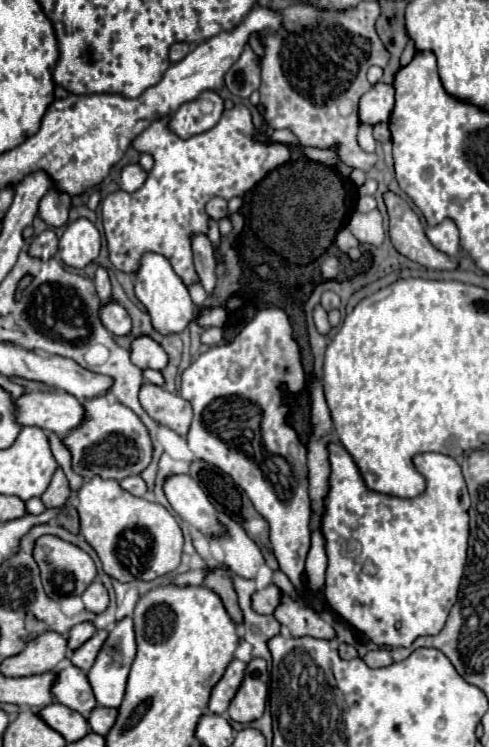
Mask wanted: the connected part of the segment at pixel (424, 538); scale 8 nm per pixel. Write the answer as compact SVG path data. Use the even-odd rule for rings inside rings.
M331 444L329 446L329 464L331 464L331 476L329 476L329 494L325 498L325 516L323 516L323 524L321 524L321 530L323 530L323 536L325 536L325 550L327 550L327 558L329 558L329 564L327 564L327 584L325 584L325 598L329 602L329 606L333 608L333 612L337 612L343 620L347 620L353 628L357 628L359 632L363 632L371 642L379 644L379 646L411 646L415 638L419 636L429 636L429 634L439 634L447 616L449 616L449 610L451 606L455 604L455 598L457 598L457 590L459 590L459 582L461 582L461 576L463 576L463 568L465 568L465 558L467 558L467 538L469 538L469 506L471 506L471 498L467 494L467 484L463 480L463 474L461 474L461 466L457 464L455 458L451 456L445 456L445 454L435 454L435 452L425 452L425 454L417 454L413 458L413 464L415 468L425 476L427 480L427 490L417 496L417 498L395 498L395 496L387 496L387 494L377 494L377 492L371 492L367 490L353 458L347 454L347 450L341 446L341 444ZM355 538L357 544L361 546L361 554L359 558L351 560L349 558L349 540ZM371 562L375 566L375 572L373 574L365 574L365 564Z

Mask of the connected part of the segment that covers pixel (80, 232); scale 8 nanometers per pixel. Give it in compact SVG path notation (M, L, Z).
M85 218L71 222L59 240L59 258L71 268L85 268L101 250L99 230Z

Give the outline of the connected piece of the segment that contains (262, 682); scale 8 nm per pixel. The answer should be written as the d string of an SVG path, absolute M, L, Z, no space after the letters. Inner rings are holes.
M253 658L251 662L247 662L243 682L227 710L235 722L251 722L263 716L267 702L267 682L269 674L265 660Z

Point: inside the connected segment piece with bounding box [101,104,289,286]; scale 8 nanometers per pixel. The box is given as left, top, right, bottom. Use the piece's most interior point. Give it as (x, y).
(162, 216)

